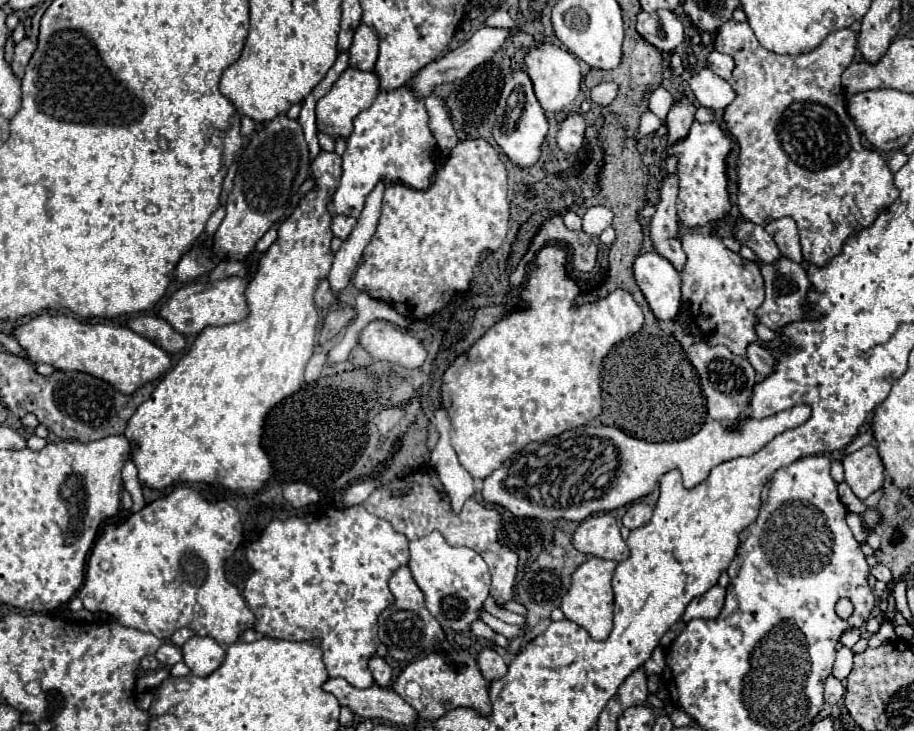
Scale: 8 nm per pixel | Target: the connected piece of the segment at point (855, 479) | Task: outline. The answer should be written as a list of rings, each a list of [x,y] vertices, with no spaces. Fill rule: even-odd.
[[[867,445],[857,449],[855,453],[849,453],[843,459],[843,467],[845,481],[859,499],[867,499],[873,491],[877,491],[883,485],[885,469],[875,445]]]

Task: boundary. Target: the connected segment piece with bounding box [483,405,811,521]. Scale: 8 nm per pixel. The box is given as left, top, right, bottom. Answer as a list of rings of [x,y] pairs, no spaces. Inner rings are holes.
[[[795,405],[761,421],[743,419],[737,425],[711,421],[705,423],[697,435],[671,443],[635,439],[617,427],[583,425],[551,437],[545,443],[529,443],[523,451],[511,455],[501,469],[485,479],[483,499],[503,505],[517,517],[583,521],[589,515],[611,511],[649,495],[659,477],[671,467],[681,469],[683,485],[691,489],[709,475],[711,467],[741,455],[757,453],[775,435],[805,423],[809,415],[811,409],[807,405]],[[727,427],[733,427],[733,431],[727,431]]]

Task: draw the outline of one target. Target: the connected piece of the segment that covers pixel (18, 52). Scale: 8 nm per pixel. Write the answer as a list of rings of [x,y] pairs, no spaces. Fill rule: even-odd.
[[[25,37],[19,45],[15,45],[15,55],[13,55],[13,63],[11,63],[11,67],[13,67],[13,73],[15,73],[19,79],[23,77],[23,71],[25,71],[29,59],[31,59],[35,47],[37,47],[37,43],[31,41],[29,37]]]

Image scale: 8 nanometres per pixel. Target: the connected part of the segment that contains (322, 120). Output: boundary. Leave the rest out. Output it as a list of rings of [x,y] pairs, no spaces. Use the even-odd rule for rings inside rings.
[[[347,67],[339,79],[333,83],[331,91],[317,101],[317,129],[329,133],[331,137],[343,137],[351,133],[351,123],[359,111],[365,111],[375,101],[379,93],[379,75],[375,71],[361,71]]]

